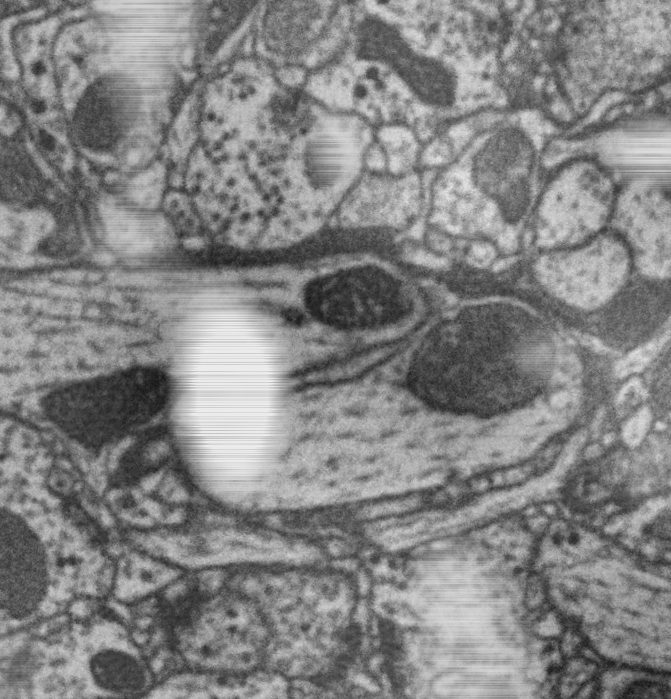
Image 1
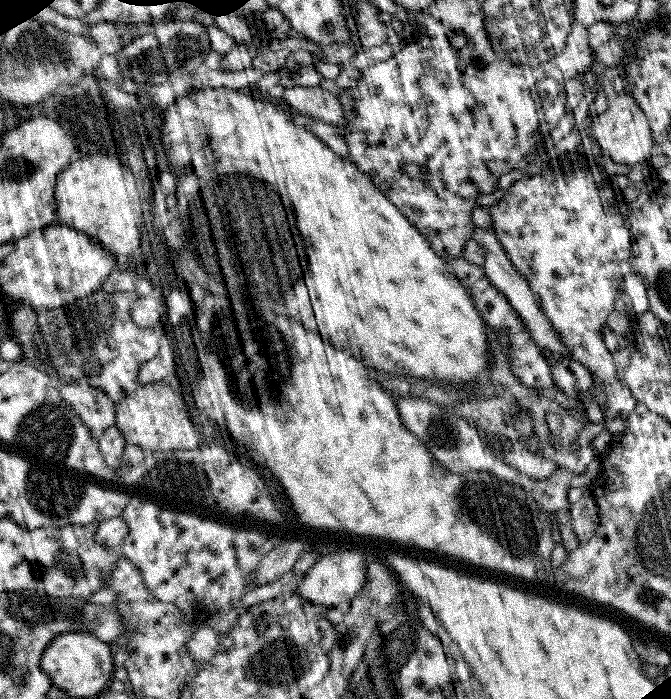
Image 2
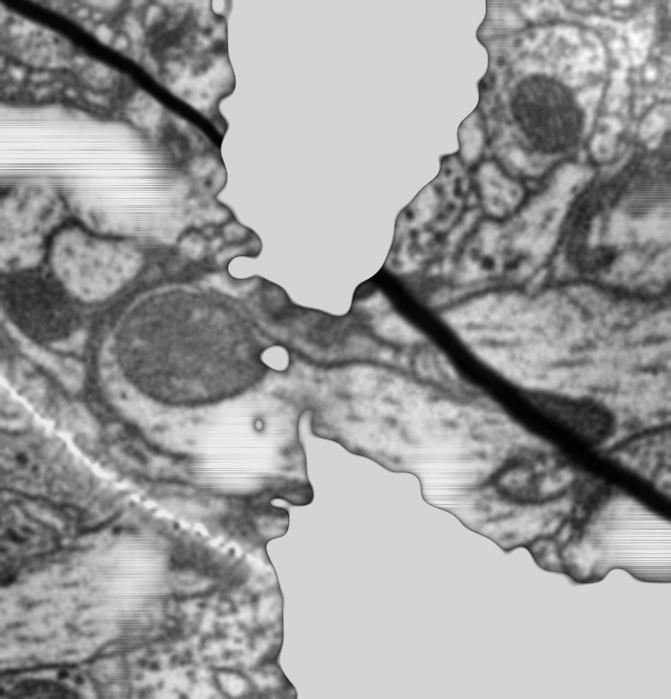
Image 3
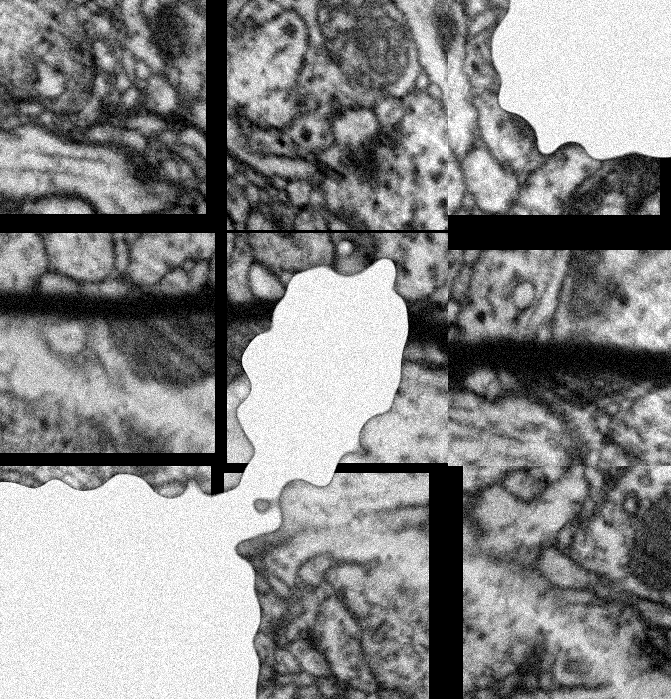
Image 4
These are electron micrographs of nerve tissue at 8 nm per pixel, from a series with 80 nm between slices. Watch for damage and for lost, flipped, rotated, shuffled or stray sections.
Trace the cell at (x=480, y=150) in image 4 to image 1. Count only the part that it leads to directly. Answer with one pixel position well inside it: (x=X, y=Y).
(x=144, y=191)

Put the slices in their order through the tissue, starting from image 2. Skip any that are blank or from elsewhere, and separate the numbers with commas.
2, 1, 3, 4

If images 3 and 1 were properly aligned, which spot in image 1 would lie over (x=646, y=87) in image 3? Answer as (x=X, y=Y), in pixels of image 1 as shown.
(x=13, y=87)

